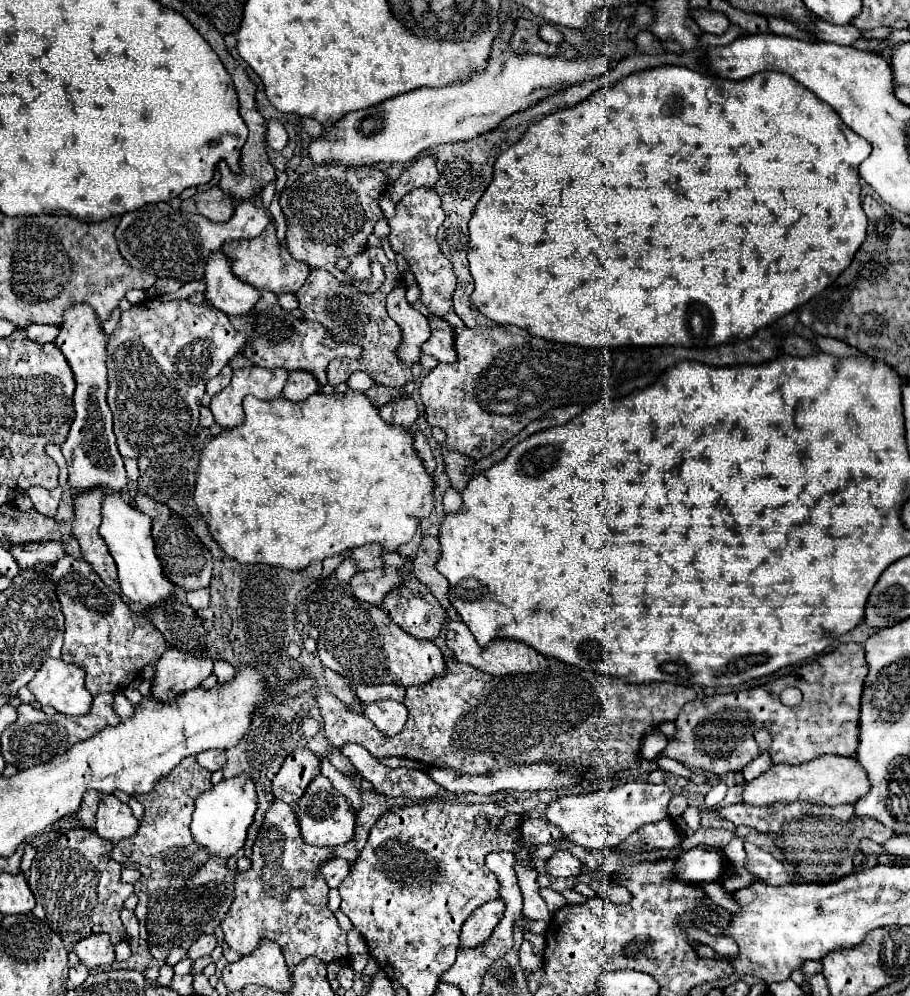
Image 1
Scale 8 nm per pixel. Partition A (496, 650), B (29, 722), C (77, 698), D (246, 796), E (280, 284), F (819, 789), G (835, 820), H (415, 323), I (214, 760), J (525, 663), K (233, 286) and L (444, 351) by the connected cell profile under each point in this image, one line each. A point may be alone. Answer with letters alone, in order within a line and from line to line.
A J
B
C
D
E
F
G
H
I
K
L

